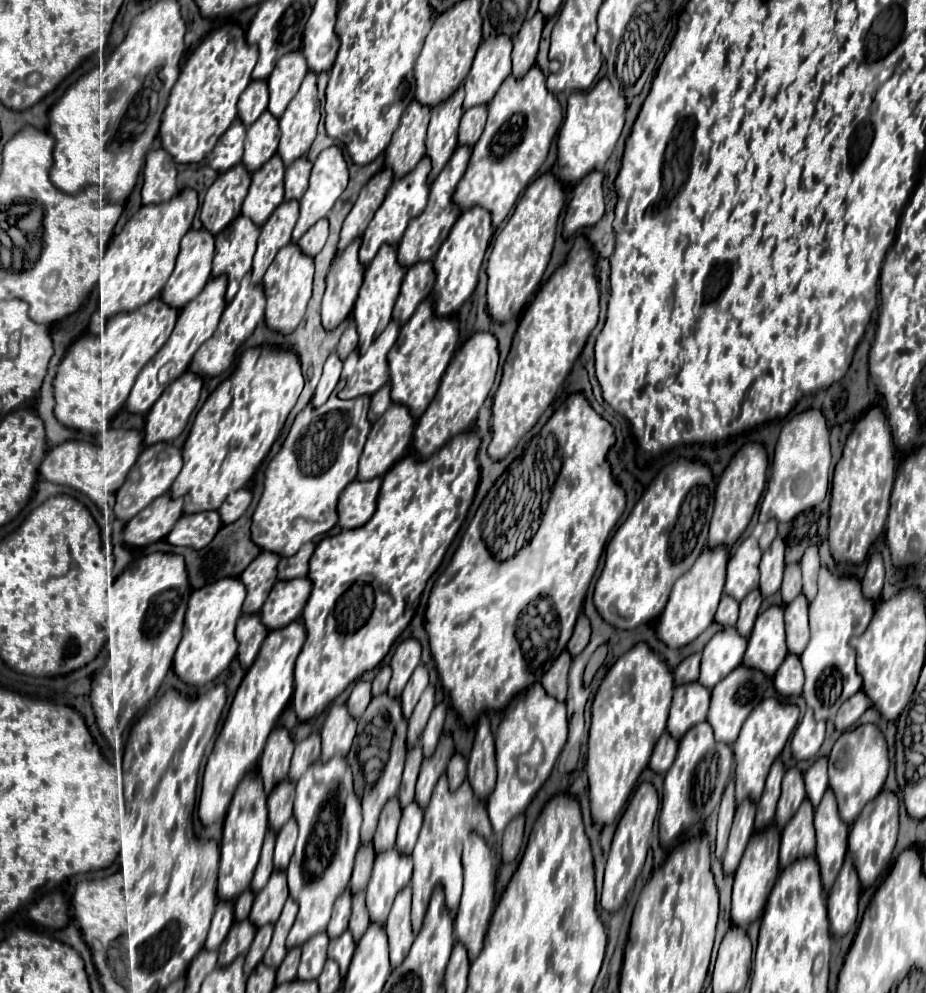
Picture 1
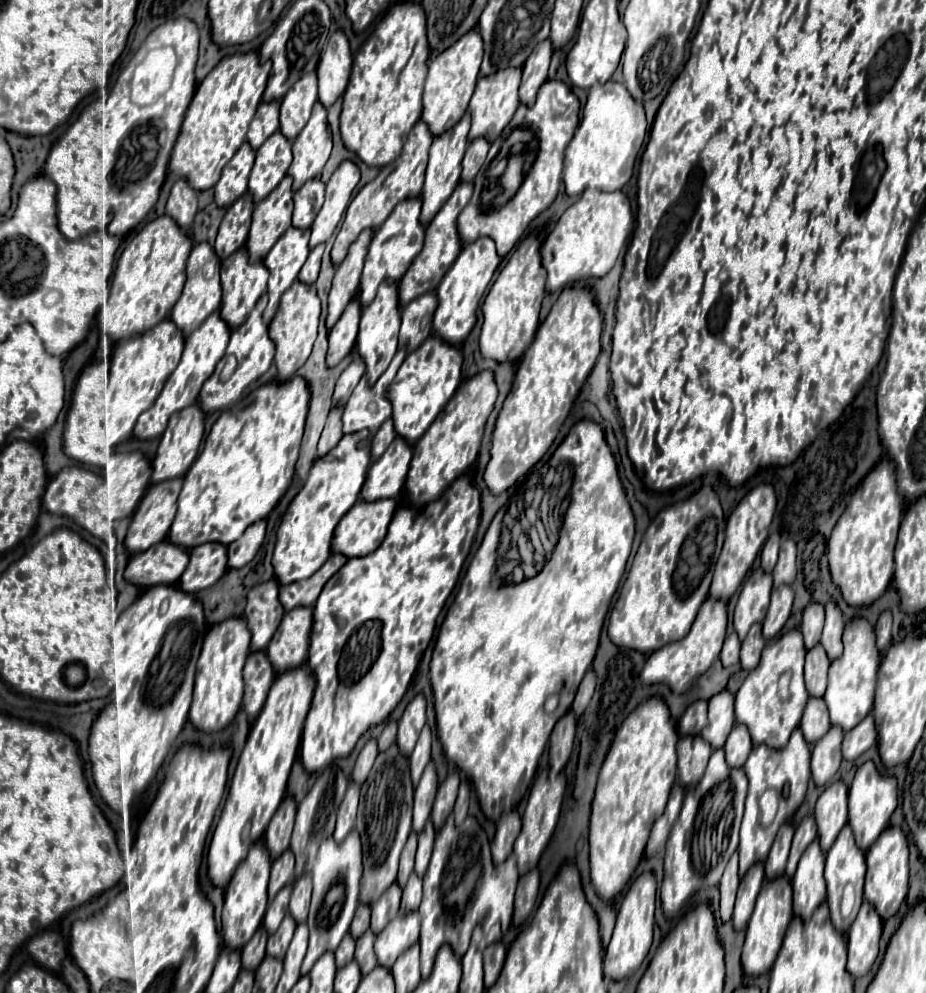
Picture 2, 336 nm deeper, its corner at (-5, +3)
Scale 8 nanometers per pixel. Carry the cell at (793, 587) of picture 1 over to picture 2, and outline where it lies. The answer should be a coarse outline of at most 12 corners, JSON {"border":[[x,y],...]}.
{"border":[[823,605],[803,609],[801,633],[807,649],[821,639]]}

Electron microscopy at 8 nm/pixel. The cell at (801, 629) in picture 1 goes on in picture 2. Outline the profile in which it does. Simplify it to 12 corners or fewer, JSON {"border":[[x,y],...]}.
{"border":[[821,643],[807,649],[809,695],[823,697],[829,657]]}

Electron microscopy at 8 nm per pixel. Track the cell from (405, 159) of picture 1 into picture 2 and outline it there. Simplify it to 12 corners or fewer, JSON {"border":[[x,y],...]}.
{"border":[[417,121],[401,155],[355,195],[331,249],[333,265],[365,227],[423,189],[433,135]]}

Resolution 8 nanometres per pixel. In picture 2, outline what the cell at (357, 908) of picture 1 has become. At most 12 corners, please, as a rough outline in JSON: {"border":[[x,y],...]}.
{"border":[[367,929],[355,947],[355,961],[367,975],[375,965],[375,933]]}

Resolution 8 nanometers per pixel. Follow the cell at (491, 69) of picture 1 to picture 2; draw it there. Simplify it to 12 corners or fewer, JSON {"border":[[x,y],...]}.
{"border":[[521,69],[479,77],[469,141],[493,141],[519,105]]}

